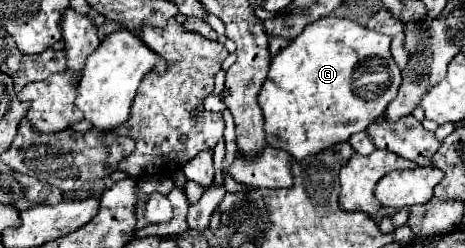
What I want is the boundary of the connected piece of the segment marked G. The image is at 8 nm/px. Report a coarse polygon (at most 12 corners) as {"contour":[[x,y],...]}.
{"contour":[[322,17],[270,63],[266,143],[296,161],[382,115],[390,37]]}

